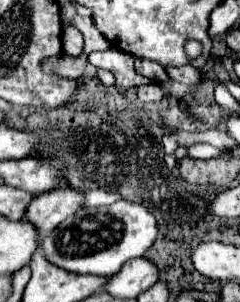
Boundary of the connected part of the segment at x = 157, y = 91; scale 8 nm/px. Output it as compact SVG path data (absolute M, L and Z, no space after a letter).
M161 84L157 86L139 86L137 88L137 96L141 102L159 102L165 96L165 90Z

